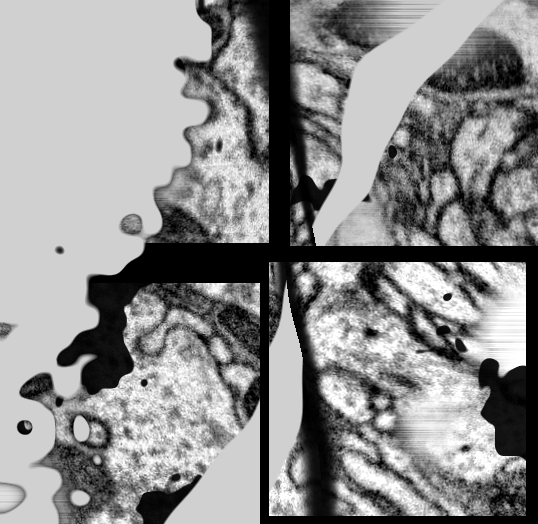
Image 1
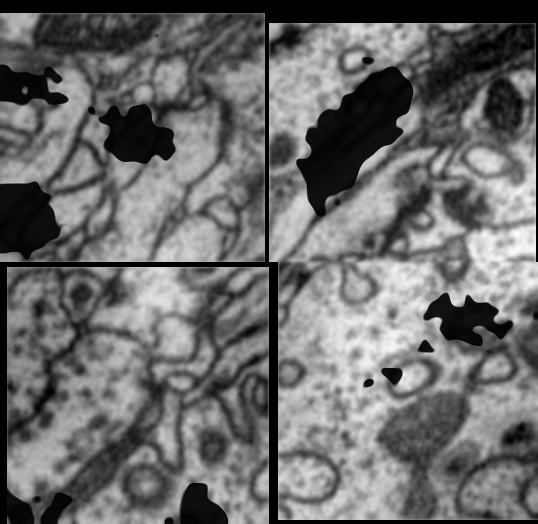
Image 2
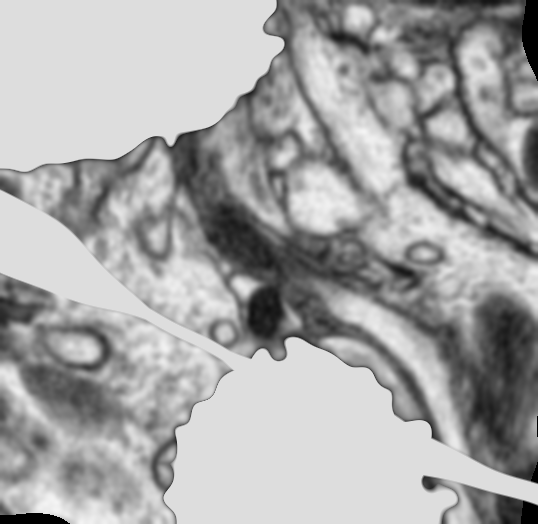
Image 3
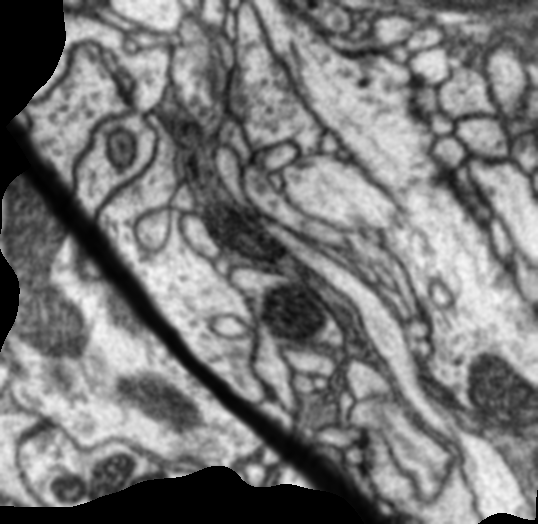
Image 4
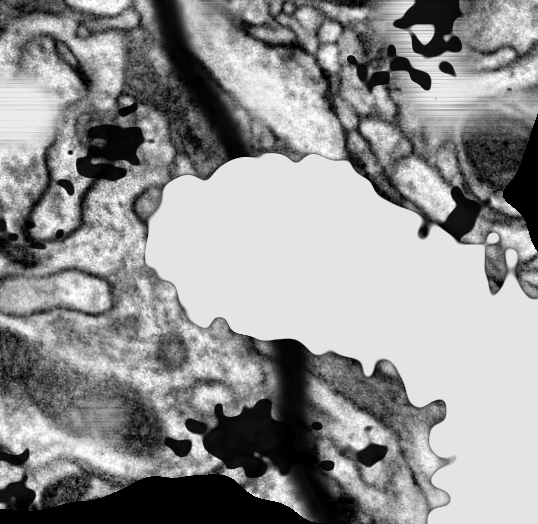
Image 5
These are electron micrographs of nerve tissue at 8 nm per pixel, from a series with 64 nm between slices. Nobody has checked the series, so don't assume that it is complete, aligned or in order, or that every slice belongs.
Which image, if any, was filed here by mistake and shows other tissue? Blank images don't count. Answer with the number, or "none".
none

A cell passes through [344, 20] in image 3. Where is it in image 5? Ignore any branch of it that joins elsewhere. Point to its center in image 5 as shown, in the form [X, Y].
[311, 18]

